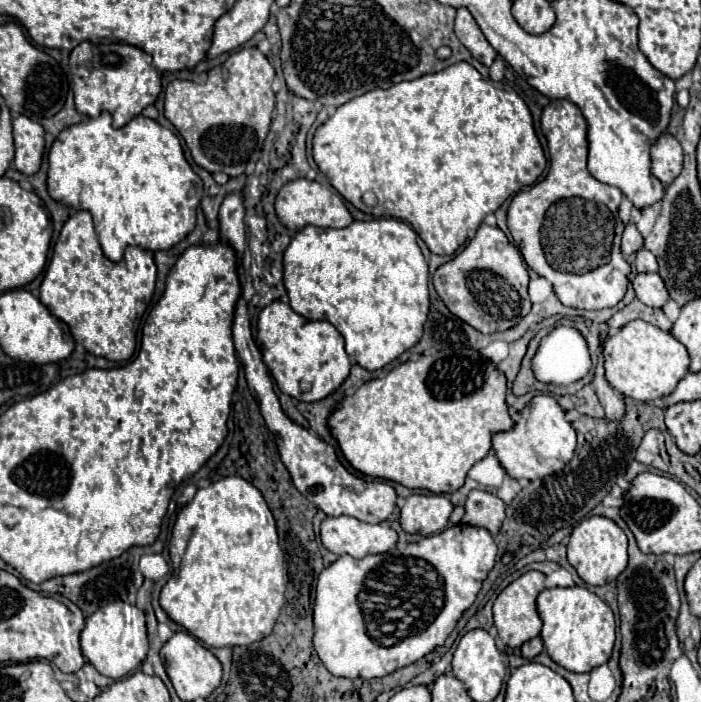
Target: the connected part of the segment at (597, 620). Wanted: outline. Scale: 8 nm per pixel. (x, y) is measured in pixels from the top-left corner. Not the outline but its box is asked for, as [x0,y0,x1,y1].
[537,586,615,674]

